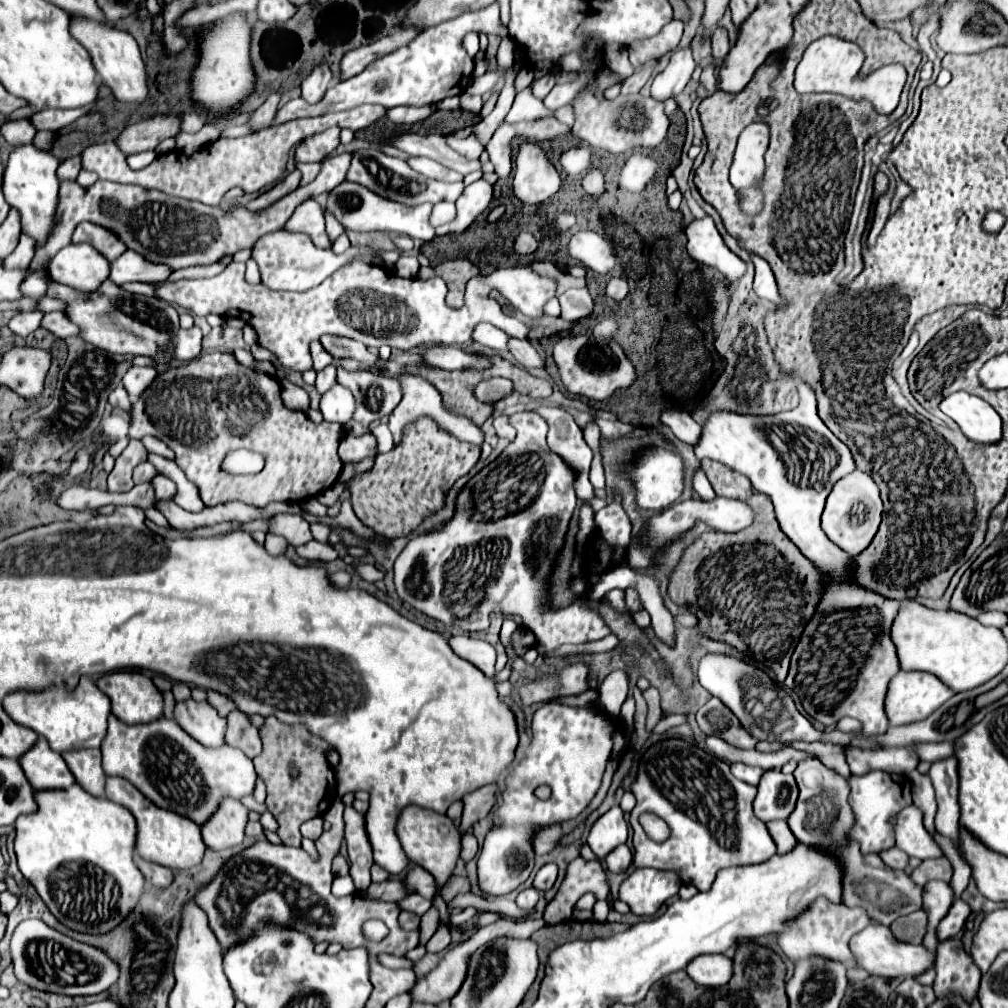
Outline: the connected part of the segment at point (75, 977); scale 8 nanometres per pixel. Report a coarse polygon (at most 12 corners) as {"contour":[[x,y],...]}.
{"contour":[[41,919],[11,935],[15,977],[57,995],[95,995],[119,967]]}

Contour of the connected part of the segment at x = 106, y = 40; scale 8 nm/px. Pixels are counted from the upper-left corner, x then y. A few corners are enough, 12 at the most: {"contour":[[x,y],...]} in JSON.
{"contour":[[71,19],[97,75],[121,103],[147,101],[137,41],[119,29]]}

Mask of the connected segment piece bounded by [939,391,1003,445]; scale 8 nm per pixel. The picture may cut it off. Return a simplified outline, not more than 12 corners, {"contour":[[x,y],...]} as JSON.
{"contour":[[951,393],[939,409],[973,443],[1001,441],[1001,421],[979,397]]}

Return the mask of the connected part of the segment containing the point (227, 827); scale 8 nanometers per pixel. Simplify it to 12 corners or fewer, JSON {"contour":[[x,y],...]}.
{"contour":[[225,799],[201,827],[213,851],[241,845],[249,809]]}

